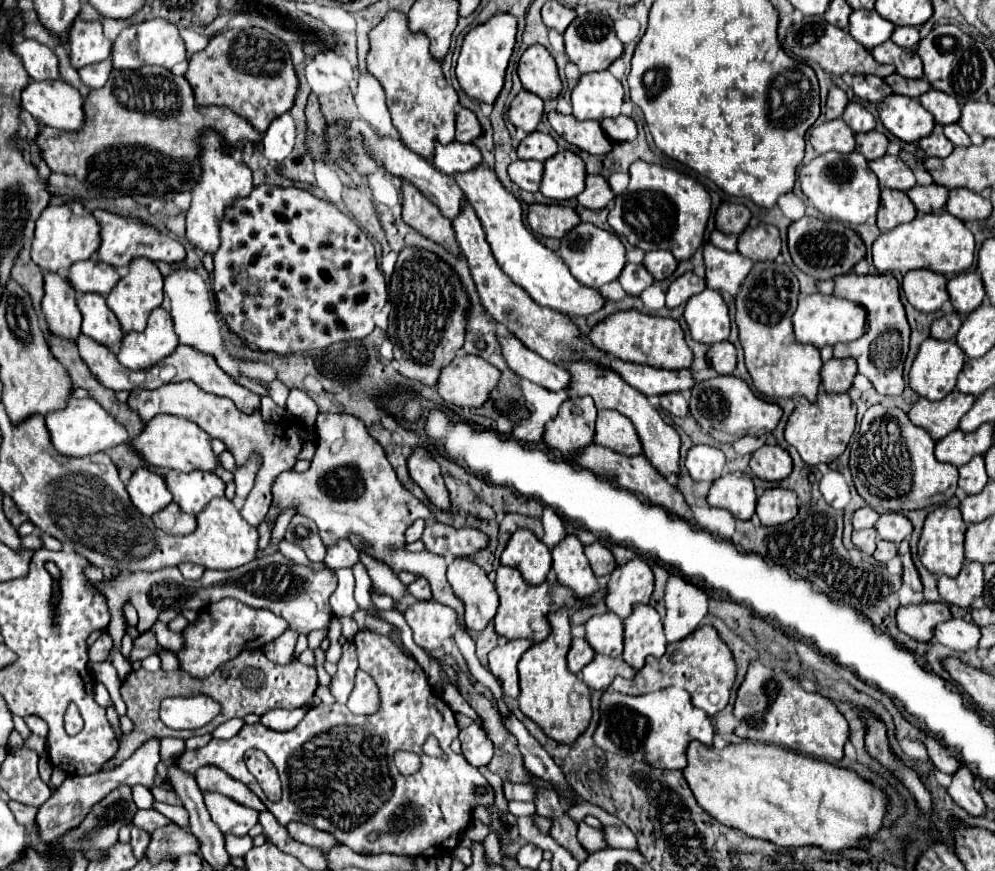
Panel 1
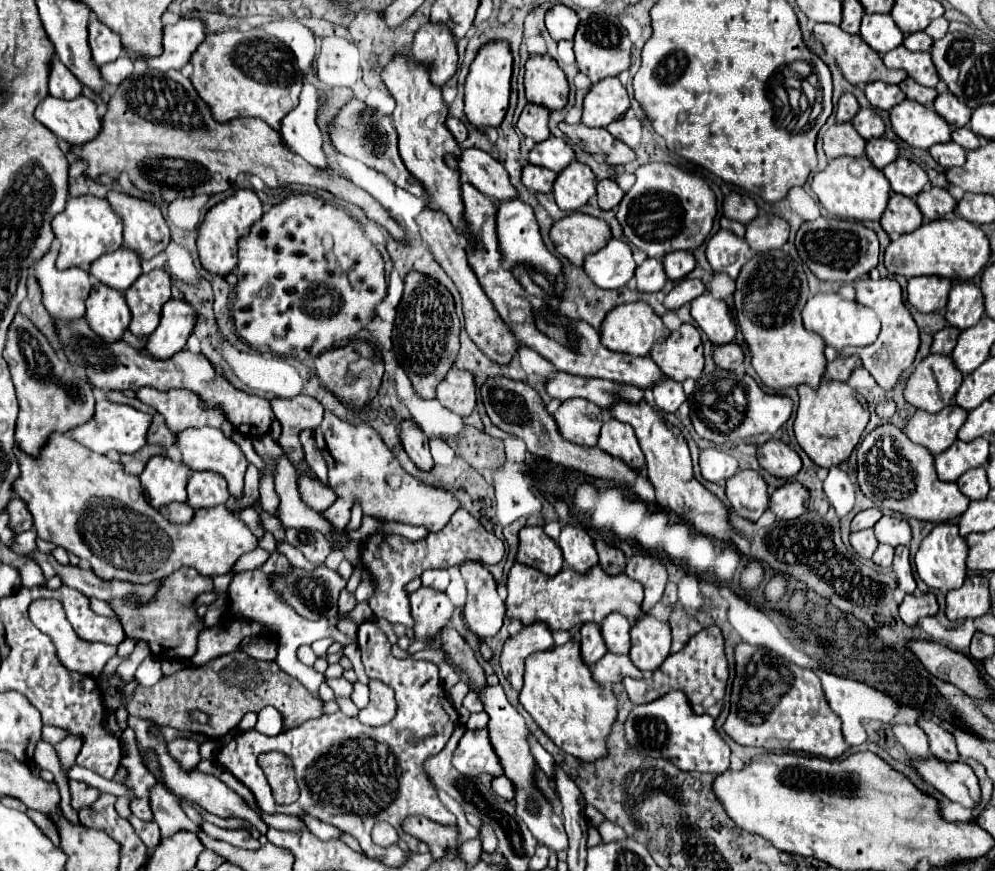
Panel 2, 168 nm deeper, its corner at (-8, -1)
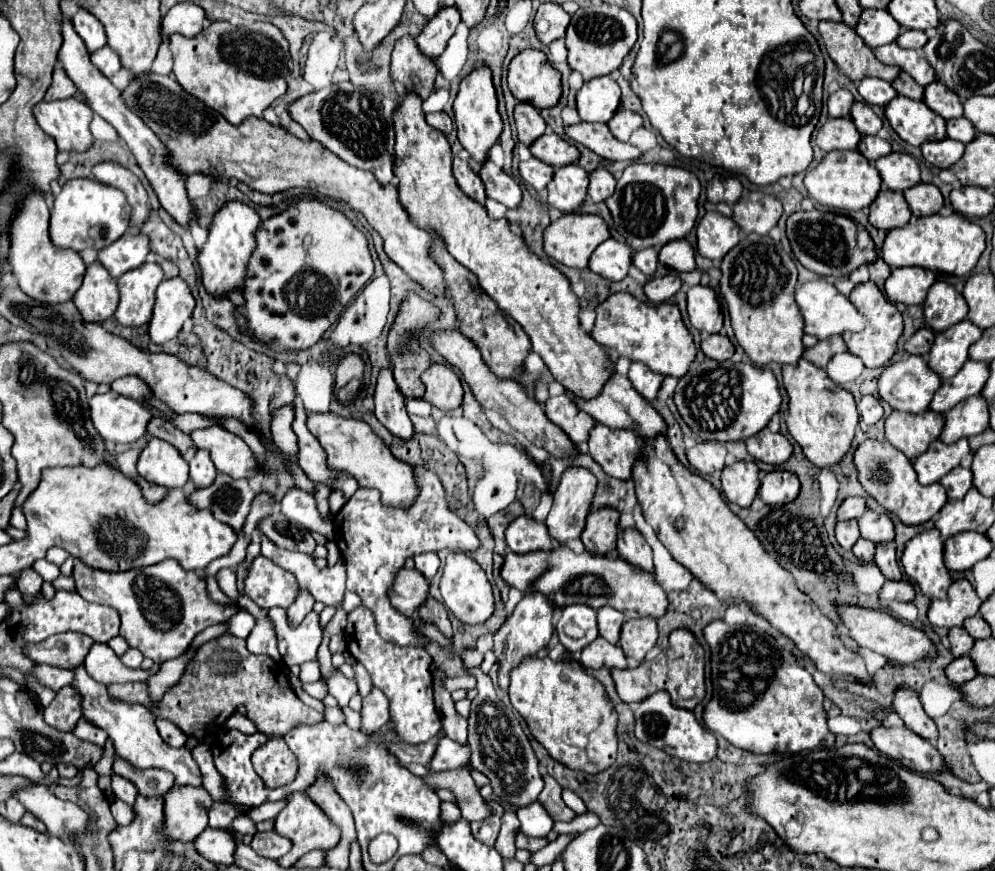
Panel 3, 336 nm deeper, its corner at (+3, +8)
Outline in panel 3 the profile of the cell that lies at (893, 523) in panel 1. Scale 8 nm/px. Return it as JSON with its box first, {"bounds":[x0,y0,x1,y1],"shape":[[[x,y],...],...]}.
{"bounds":[858,512,894,544],"shape":[[[866,512],[864,516],[860,516],[858,526],[860,526],[860,536],[866,540],[872,540],[874,544],[894,540],[894,524],[888,514]]]}

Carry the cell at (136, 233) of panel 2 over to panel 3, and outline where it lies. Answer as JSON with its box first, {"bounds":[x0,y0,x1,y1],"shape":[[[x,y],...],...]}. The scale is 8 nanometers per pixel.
{"bounds":[92,162,150,228],"shape":[[[100,162],[92,168],[92,174],[98,182],[114,186],[126,194],[128,204],[132,206],[132,220],[130,222],[134,228],[140,228],[142,222],[150,214],[148,194],[144,190],[142,182],[128,168],[120,166],[118,162]]]}

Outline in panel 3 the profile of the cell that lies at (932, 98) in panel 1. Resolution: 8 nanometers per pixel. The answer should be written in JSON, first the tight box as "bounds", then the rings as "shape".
{"bounds":[924,82,962,120],"shape":[[[932,82],[932,84],[926,86],[924,102],[936,114],[940,114],[946,120],[962,116],[962,102],[960,102],[960,98],[952,90],[948,90],[944,84],[940,84],[940,82]]]}

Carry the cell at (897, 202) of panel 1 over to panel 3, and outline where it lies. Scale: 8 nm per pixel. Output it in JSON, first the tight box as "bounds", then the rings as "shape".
{"bounds":[870,190,910,230],"shape":[[[882,190],[878,198],[870,204],[870,224],[878,230],[902,228],[910,220],[910,208],[902,192]]]}

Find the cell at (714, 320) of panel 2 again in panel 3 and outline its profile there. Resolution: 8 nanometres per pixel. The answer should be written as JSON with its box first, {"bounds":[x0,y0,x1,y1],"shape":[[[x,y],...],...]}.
{"bounds":[688,286,722,334],"shape":[[[692,286],[688,290],[688,318],[702,334],[716,334],[722,330],[722,310],[718,294],[708,286]]]}

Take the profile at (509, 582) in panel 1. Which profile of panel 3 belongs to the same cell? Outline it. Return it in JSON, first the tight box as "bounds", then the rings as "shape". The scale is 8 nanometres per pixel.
{"bounds":[500,546,668,620],"shape":[[[562,546],[550,552],[508,552],[500,574],[510,586],[520,588],[522,592],[528,592],[530,588],[540,590],[558,608],[568,604],[586,604],[594,610],[602,606],[612,606],[626,618],[650,616],[656,620],[662,618],[668,608],[666,592],[660,588],[660,584],[656,584],[652,574],[628,566],[622,560],[612,560],[608,556],[596,556],[588,552],[574,554],[570,548]]]}

